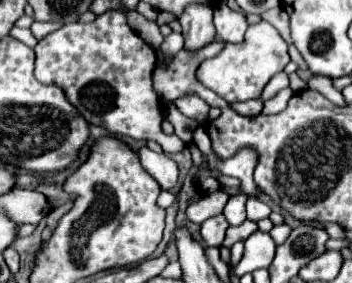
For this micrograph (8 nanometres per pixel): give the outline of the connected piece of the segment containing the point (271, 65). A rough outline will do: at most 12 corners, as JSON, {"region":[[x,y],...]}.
{"region":[[272,24],[202,62],[198,80],[228,102],[258,98],[290,54]]}

